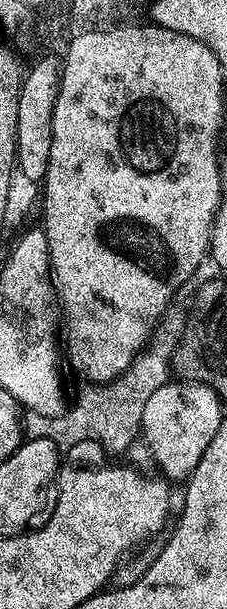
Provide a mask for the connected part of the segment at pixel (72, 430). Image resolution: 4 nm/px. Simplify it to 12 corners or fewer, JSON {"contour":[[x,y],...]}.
{"contour":[[91,394],[57,418],[23,418],[29,438],[90,438],[117,454],[138,437],[150,394]]}

